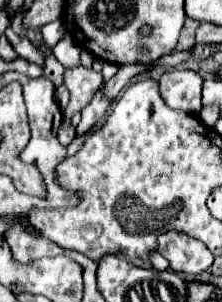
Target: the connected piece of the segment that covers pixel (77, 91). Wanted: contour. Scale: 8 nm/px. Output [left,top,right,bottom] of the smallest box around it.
[63,65,105,120]

